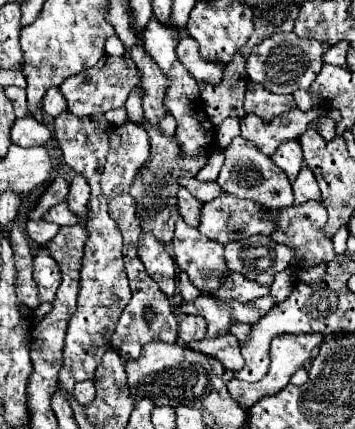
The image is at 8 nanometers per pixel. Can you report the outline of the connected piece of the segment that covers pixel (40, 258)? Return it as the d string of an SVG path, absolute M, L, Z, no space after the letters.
M43 247L35 255L33 279L35 279L37 289L39 289L39 301L51 303L55 297L55 289L59 287L61 273L59 273L59 267L55 265L55 261L51 259L51 255L47 253L47 249L43 249Z

